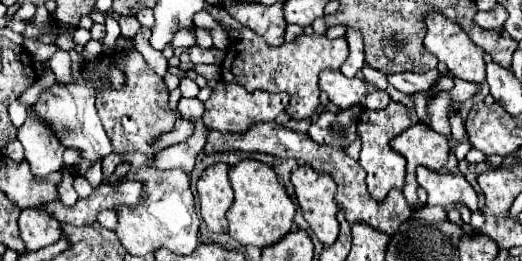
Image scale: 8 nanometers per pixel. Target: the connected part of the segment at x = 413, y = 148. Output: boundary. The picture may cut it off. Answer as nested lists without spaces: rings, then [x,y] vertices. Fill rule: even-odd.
[[[416,124],[408,130],[404,130],[400,136],[392,138],[390,140],[390,146],[400,152],[404,158],[406,158],[406,182],[404,182],[404,198],[406,202],[412,206],[418,198],[416,198],[416,174],[414,170],[418,166],[426,166],[434,172],[440,172],[448,160],[448,154],[450,154],[450,146],[448,146],[448,140],[426,128],[424,124]]]

